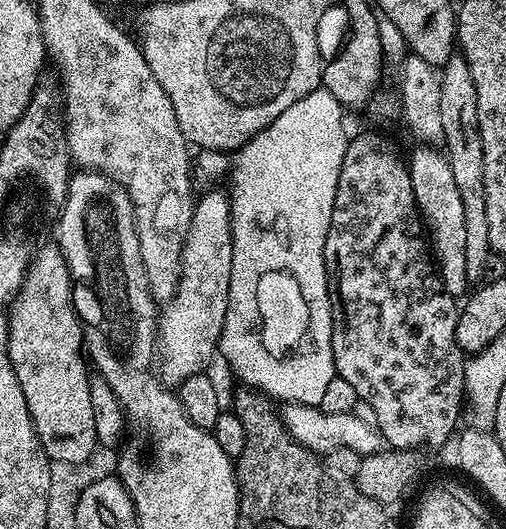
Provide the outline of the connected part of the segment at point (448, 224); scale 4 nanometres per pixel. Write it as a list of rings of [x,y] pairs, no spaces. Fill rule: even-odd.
[[[428,144],[415,148],[417,150],[408,162],[408,175],[412,178],[416,208],[430,239],[430,250],[438,263],[438,273],[444,281],[446,292],[460,300],[470,290],[470,279],[466,272],[466,211],[462,208],[462,196],[454,184],[454,172],[450,172],[447,157]]]

